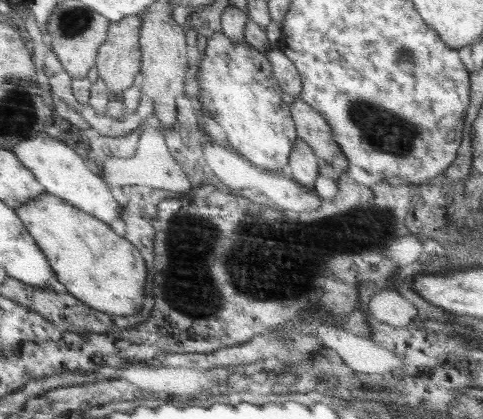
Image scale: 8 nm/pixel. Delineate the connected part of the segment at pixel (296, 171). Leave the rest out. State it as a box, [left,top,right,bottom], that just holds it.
[289,139,319,191]

